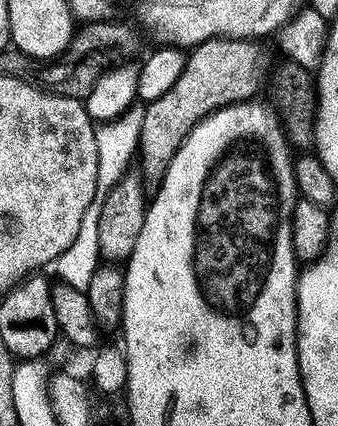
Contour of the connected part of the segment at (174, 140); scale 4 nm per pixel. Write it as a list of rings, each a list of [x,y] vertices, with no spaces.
[[[218,36],[196,44],[186,53],[184,69],[177,82],[143,108],[137,164],[139,162],[141,175],[148,185],[158,185],[163,179],[173,154],[177,154],[181,142],[191,133],[198,120],[205,119],[218,108],[237,104],[240,100],[250,100],[258,93],[255,91],[262,86],[267,71],[268,76],[272,71],[271,52],[259,44],[262,43],[255,38],[234,40],[228,36]]]

